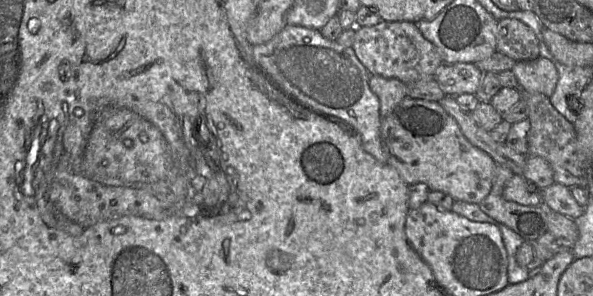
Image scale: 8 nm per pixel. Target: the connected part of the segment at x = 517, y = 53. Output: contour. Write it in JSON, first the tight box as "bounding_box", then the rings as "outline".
{"bounding_box":[496,18,539,61],"outline":[[[516,18],[498,21],[496,51],[515,61],[533,60],[539,55],[539,40],[534,31]]]}

